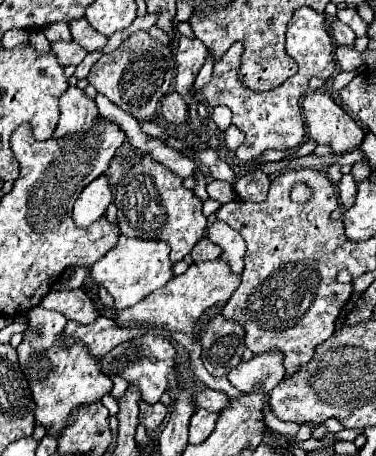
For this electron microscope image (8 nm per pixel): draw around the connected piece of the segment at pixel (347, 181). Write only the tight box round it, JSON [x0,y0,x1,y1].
[339,174,357,210]

